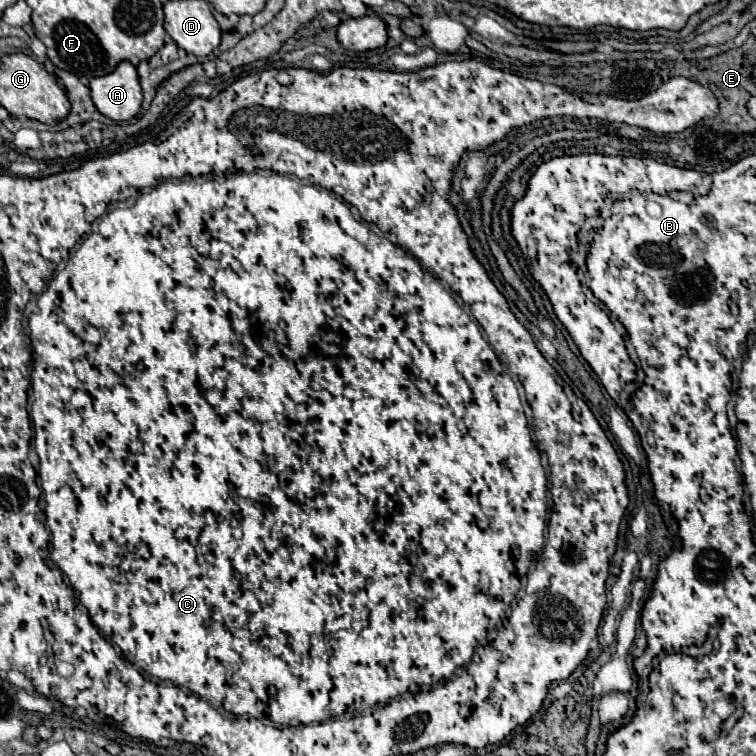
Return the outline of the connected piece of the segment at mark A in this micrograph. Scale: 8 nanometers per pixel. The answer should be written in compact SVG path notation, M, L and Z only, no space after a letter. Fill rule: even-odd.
M120 62L114 72L92 78L88 88L98 112L110 120L130 120L140 110L142 88L130 62Z

